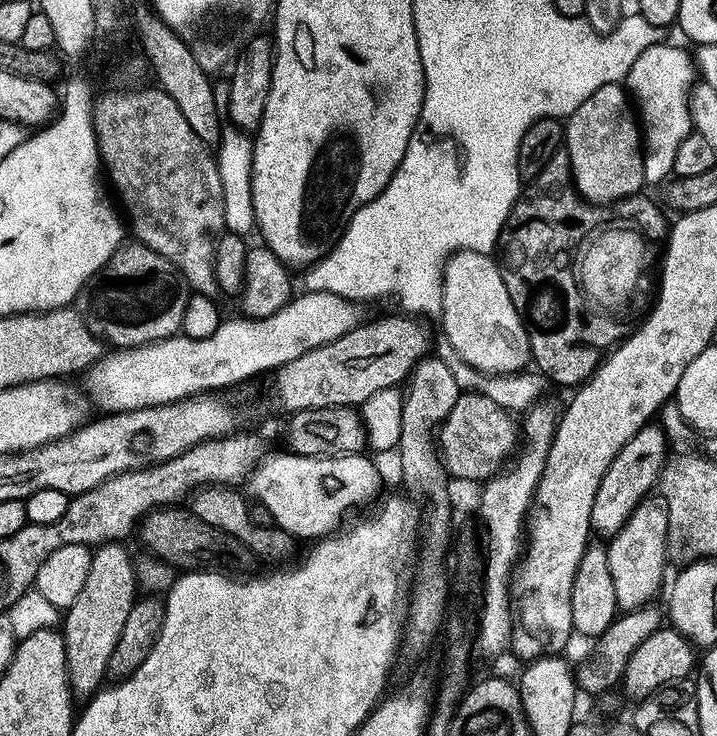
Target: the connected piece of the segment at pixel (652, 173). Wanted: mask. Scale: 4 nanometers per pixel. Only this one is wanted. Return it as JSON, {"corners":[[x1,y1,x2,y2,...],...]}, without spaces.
{"corners":[[661,42,642,50,638,62,630,66,626,77,626,88,640,103,638,120,644,123,644,184,663,185,673,175,674,158,678,155,678,146,693,132,692,112,688,109,690,89,697,79,698,72,694,60,680,48]]}

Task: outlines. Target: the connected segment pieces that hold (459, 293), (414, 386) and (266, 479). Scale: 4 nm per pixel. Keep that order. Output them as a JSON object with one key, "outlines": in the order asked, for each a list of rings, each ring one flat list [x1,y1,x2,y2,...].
{"outlines":[[[466,250,448,257,440,319,444,338,468,365,488,375,508,375,529,365,529,336,523,315,514,306,511,289,502,280,499,263,492,258,489,253]],[[432,354,420,359,403,389,404,405,402,406,402,430,400,431,400,472,404,475,404,484,421,492,424,496,432,496,444,488,446,469,440,459,439,451,434,450,434,437,440,427,440,421,448,417,448,411,458,402,461,389,454,382,454,374,450,374,450,366,442,362,439,356]],[[265,455,253,468,250,485,253,494,260,499,261,506,272,515,271,523,286,530,297,541,315,542,333,535,345,523,344,515,351,508,368,503,371,505,381,495,380,472,374,461,367,460,367,455,285,455]]]}

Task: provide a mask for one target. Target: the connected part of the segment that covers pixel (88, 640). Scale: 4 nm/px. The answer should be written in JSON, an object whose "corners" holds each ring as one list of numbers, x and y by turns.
{"corners":[[120,542,99,545,92,555,90,571,86,576,82,586,82,591,78,598,63,613,64,628,62,635,66,646,66,655,60,659,60,669,64,679,64,698,69,709,80,708,84,710,93,703,97,695,96,688,101,687,100,675,102,674,102,662,106,662,106,657,114,654,114,646,118,646,118,638,122,634,122,626,126,623,126,618,130,615,130,610,136,605,138,593,138,568,132,565,132,556,124,549,125,545]]}

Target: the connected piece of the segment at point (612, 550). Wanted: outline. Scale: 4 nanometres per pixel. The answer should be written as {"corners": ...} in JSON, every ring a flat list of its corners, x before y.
{"corners":[[648,494,606,544,617,609,633,612,655,601,652,599,664,580,664,547,669,544,667,501,663,495]]}

